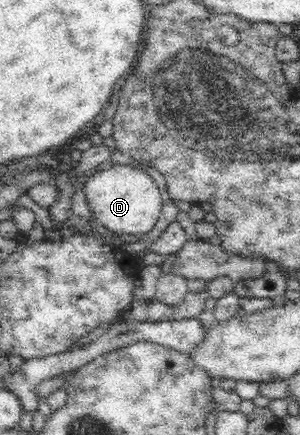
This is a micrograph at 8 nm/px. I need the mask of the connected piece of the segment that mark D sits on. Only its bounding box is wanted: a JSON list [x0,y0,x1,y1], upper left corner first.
[81,164,162,235]

